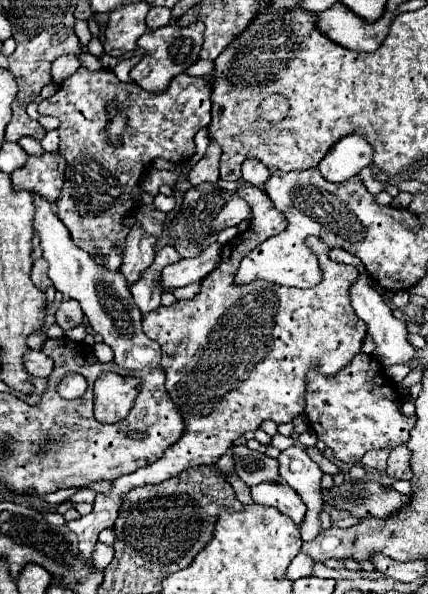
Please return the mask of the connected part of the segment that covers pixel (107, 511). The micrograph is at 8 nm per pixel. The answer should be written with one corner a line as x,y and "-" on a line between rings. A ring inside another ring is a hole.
240,187
238,195
250,205
252,209
252,221
250,227
236,235
232,241
228,241
222,247
222,259
218,267
208,273
202,279
202,291
190,299
190,301
176,301
170,307
158,307
152,313
144,317
144,333
154,339
162,349
162,361
160,365
166,371
166,389
174,403
180,407
180,413
186,423
186,431
182,439
172,445
158,461
152,465
146,465
138,469
136,473
122,475
112,483
110,495
96,495
96,503
90,515
80,517
78,521
66,523
70,531
74,531
80,539
80,551
82,557
90,559
92,549
98,543
98,533
106,527
112,527
118,509
120,509
120,497
122,493
146,485
146,483
162,483
188,467
194,465
214,465
228,447
232,447
232,441
236,441
246,431
260,429
262,421
274,421
274,423
290,423
294,417
302,415
304,411
304,391
306,391
306,371
316,365
320,373
334,375
342,367
346,367
356,353
360,353
362,341
366,337
366,323
358,319
354,313
348,289
354,283
356,269
352,265
334,263
328,257
330,247
320,241
318,237
308,237
308,247
318,255
322,263
322,283
314,289
294,289
294,287
282,287
268,281
250,281
246,285
236,285
234,275
240,267
240,261
256,249
266,237
266,233
280,233
280,223
286,221
286,217
272,205
270,197
260,187

